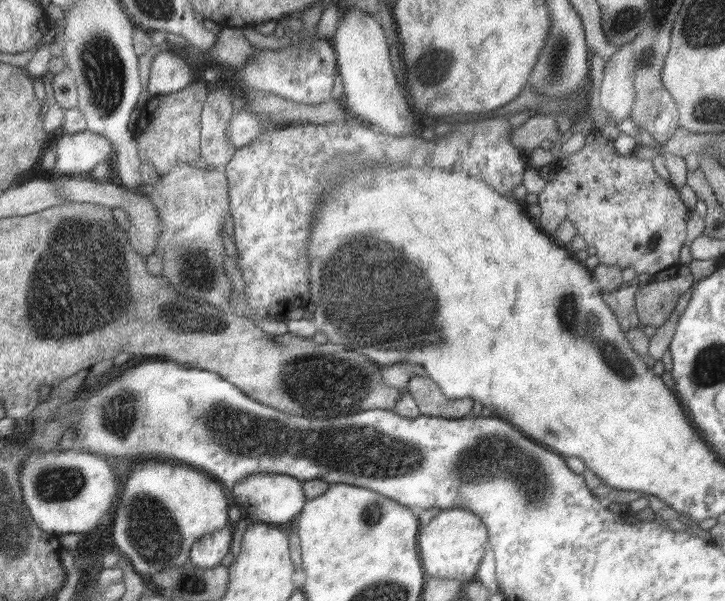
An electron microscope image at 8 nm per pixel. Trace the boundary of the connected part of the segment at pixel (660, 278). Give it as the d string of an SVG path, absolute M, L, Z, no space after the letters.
M679 263L643 279L635 294L642 327L662 326L673 314L678 298L688 292L692 282L694 277L690 267Z

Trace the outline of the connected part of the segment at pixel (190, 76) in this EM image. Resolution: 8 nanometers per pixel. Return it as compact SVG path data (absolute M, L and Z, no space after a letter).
M170 50L158 54L152 64L149 84L153 96L180 92L195 81L191 62Z

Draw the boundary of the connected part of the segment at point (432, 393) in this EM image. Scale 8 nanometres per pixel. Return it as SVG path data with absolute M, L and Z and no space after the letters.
M416 376L409 385L412 393L420 404L423 415L445 417L446 419L464 418L470 414L474 400L450 399L429 377Z

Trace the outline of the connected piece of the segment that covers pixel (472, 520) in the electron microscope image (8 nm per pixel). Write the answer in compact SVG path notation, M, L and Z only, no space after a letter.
M470 509L442 510L433 517L422 529L420 536L428 578L470 580L481 567L482 556L488 549L488 531L481 517Z

